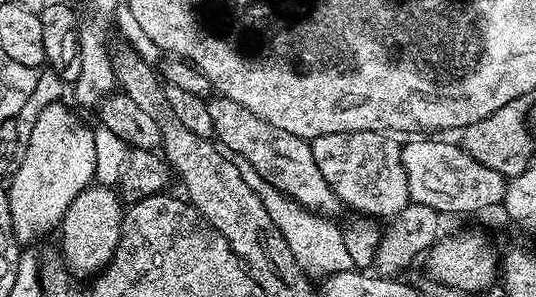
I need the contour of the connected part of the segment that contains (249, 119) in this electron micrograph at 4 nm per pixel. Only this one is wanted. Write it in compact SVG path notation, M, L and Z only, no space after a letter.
M213 96L207 102L213 124L214 137L220 145L230 147L234 155L242 155L266 183L270 183L278 191L282 191L290 199L297 201L302 207L311 209L329 219L335 218L336 212L342 209L342 202L327 185L326 179L314 161L314 151L305 138L290 135L290 131L282 131L282 127L274 127L274 123L266 123L266 119L258 119L254 111L246 111L242 103L234 103L234 99Z

